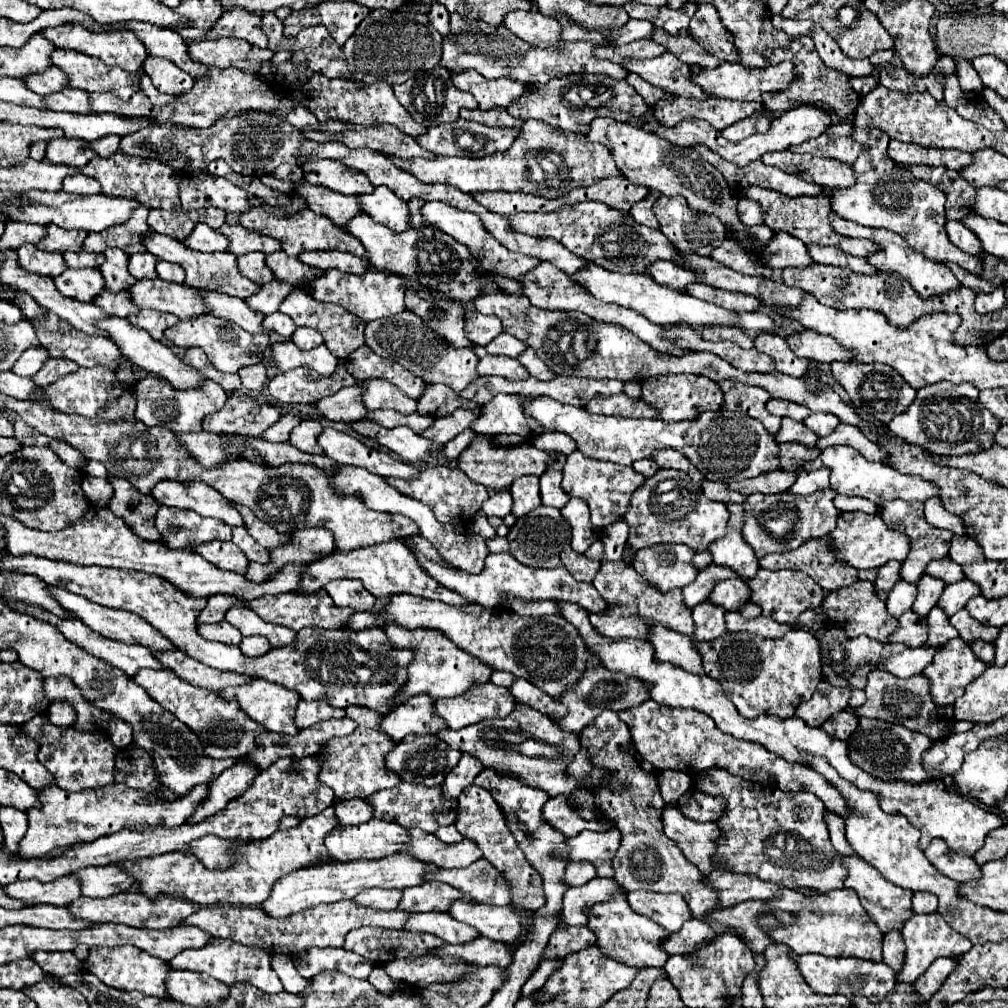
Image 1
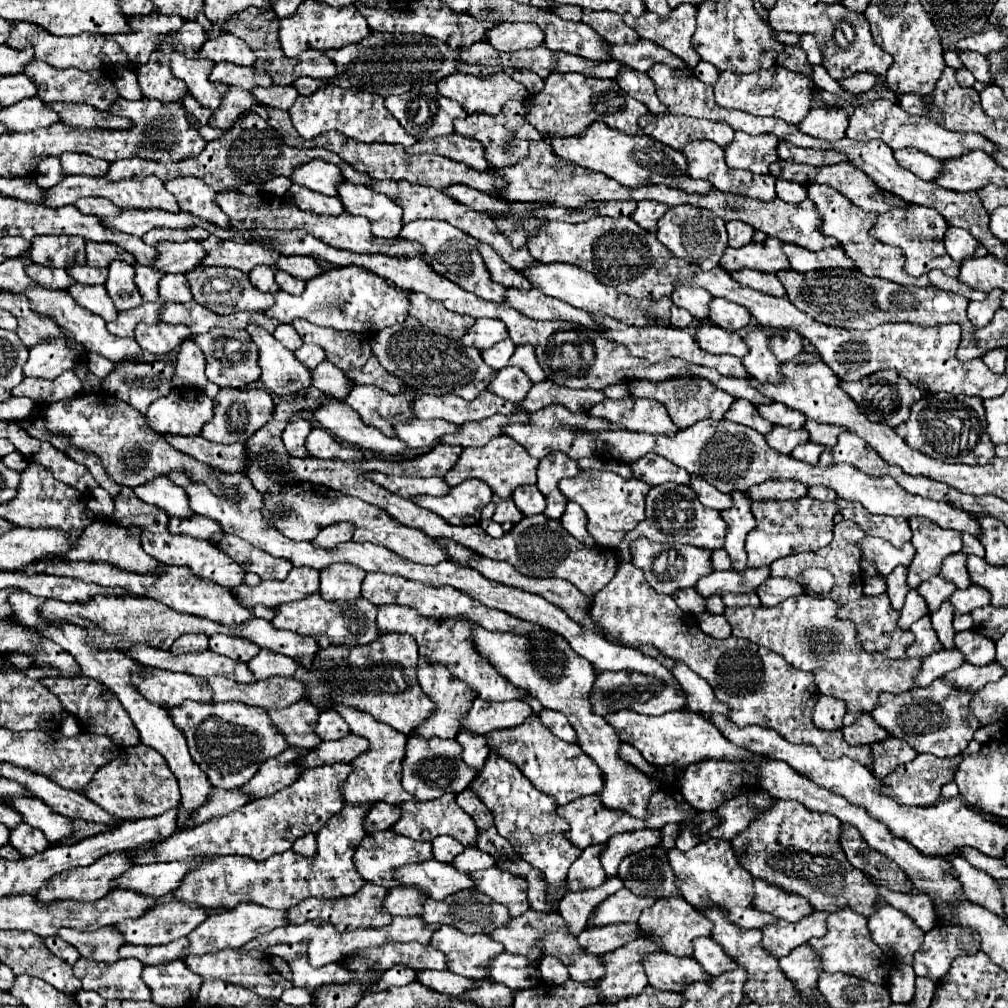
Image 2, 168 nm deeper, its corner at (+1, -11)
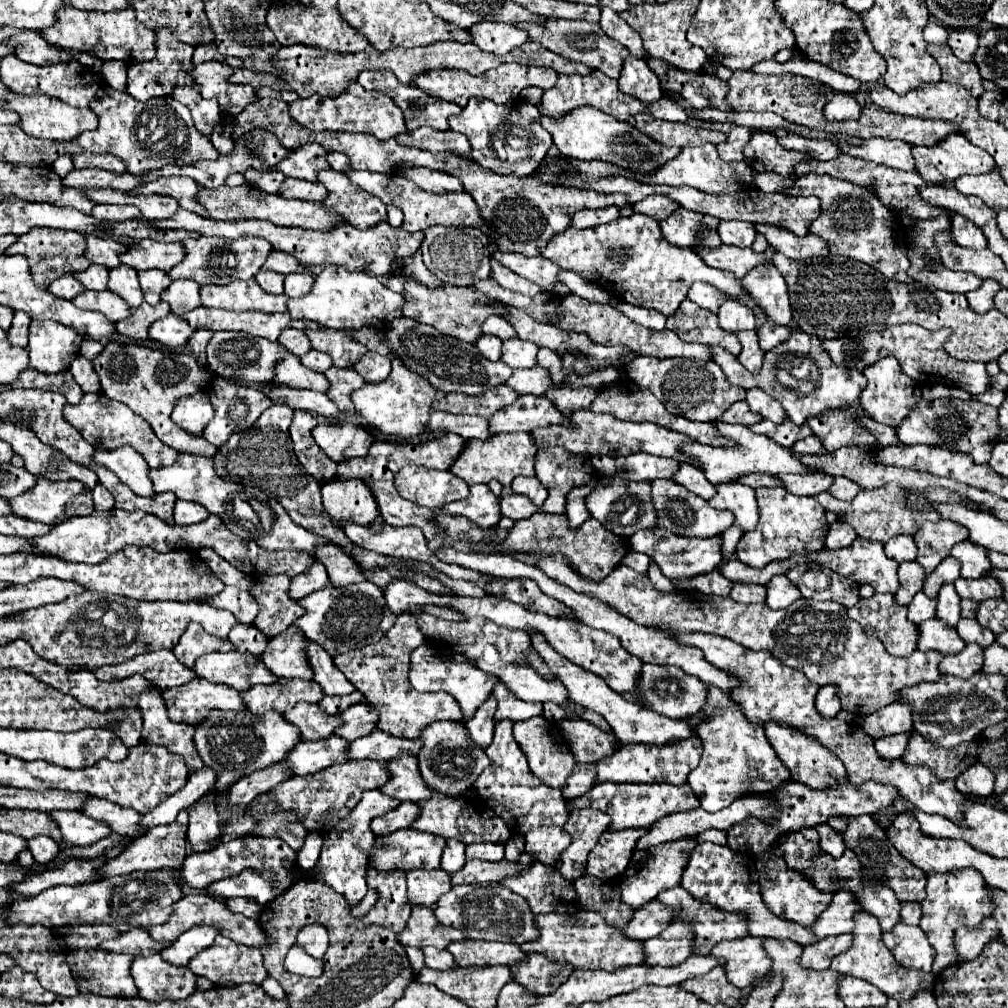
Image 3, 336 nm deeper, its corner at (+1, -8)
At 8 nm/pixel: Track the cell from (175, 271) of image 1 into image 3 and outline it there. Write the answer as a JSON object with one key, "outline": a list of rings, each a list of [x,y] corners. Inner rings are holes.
{"outline":[[[172,279],[166,293],[162,293],[162,301],[166,301],[170,305],[172,313],[180,315],[180,313],[186,313],[186,311],[202,305],[198,289],[200,289],[200,285],[196,281]]]}

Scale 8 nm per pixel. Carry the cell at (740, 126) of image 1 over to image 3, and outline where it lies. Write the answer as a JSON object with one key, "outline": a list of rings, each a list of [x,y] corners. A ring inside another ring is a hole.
{"outline":[[[756,131],[756,133],[752,133],[750,141],[744,147],[744,161],[758,173],[774,171],[784,177],[794,175],[794,165],[798,161],[808,161],[808,159],[810,157],[806,157],[804,153],[788,151],[788,149],[780,147],[774,133]]]}

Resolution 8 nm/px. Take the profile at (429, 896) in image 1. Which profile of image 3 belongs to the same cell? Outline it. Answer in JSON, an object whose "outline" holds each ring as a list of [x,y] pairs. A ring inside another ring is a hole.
{"outline":[[[498,883],[454,885],[438,899],[434,915],[442,925],[460,929],[468,939],[522,943],[534,941],[534,937],[538,937],[534,929],[534,913],[530,913],[526,901],[522,901],[522,897],[518,897],[516,893],[502,889]]]}

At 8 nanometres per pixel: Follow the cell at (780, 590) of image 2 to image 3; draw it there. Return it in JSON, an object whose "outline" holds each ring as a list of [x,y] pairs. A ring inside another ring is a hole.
{"outline":[[[776,575],[770,579],[770,583],[766,585],[768,595],[766,595],[766,605],[770,609],[786,609],[788,605],[792,605],[792,601],[798,601],[802,595],[798,591],[798,587],[788,581],[786,575]]]}

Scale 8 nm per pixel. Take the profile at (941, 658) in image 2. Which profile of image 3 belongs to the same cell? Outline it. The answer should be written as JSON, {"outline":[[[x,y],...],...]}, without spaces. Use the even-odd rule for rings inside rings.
{"outline":[[[966,645],[956,655],[944,655],[938,669],[944,675],[956,675],[956,677],[970,677],[974,673],[980,673],[982,667],[982,647],[978,645]]]}

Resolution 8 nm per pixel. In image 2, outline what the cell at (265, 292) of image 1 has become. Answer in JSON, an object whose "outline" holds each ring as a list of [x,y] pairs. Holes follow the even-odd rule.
{"outline":[[[354,266],[326,270],[322,276],[316,276],[306,282],[306,290],[302,296],[292,296],[280,290],[274,294],[274,300],[276,304],[270,310],[266,310],[266,314],[284,324],[292,324],[292,320],[304,318],[312,324],[328,326],[334,330],[374,334],[382,328],[400,324],[408,318],[406,292],[388,284],[380,276],[374,276],[372,272]]]}

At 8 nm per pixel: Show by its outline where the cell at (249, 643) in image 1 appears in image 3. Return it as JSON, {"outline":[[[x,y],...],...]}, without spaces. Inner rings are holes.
{"outline":[[[294,625],[272,637],[262,653],[266,669],[276,677],[312,679],[310,665],[306,665],[306,655],[302,653],[302,641],[306,641],[306,637]]]}

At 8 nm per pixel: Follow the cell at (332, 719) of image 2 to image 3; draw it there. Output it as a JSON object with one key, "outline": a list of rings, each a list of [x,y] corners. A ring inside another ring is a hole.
{"outline":[[[366,701],[348,707],[344,713],[340,713],[340,717],[342,725],[334,729],[334,735],[346,741],[354,741],[356,737],[366,735],[376,727],[376,709]]]}

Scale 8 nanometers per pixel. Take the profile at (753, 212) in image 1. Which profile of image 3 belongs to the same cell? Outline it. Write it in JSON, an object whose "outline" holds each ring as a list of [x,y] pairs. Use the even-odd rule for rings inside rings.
{"outline":[[[720,221],[718,227],[720,239],[726,245],[736,245],[736,247],[750,247],[754,237],[756,237],[756,229],[752,223],[748,221]]]}

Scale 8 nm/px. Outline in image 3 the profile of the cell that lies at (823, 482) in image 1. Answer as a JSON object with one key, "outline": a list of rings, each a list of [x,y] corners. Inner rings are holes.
{"outline":[[[834,477],[834,483],[830,485],[828,493],[836,499],[842,499],[842,501],[850,501],[850,497],[854,497],[854,493],[858,493],[860,485],[854,485],[854,481],[846,479],[846,477]]]}

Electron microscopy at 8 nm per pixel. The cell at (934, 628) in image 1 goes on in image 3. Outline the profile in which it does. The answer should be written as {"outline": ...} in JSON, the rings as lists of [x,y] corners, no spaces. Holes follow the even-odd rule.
{"outline":[[[942,585],[938,593],[936,619],[944,621],[948,627],[954,627],[960,619],[960,597],[952,585]]]}

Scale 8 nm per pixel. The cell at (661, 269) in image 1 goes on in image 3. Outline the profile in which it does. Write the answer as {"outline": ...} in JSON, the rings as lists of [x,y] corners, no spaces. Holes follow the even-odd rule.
{"outline":[[[694,283],[688,291],[688,299],[694,301],[696,305],[700,305],[702,309],[708,311],[718,311],[720,301],[726,301],[726,297],[722,297],[722,293],[718,293],[718,289],[712,289],[712,285],[706,283]]]}

